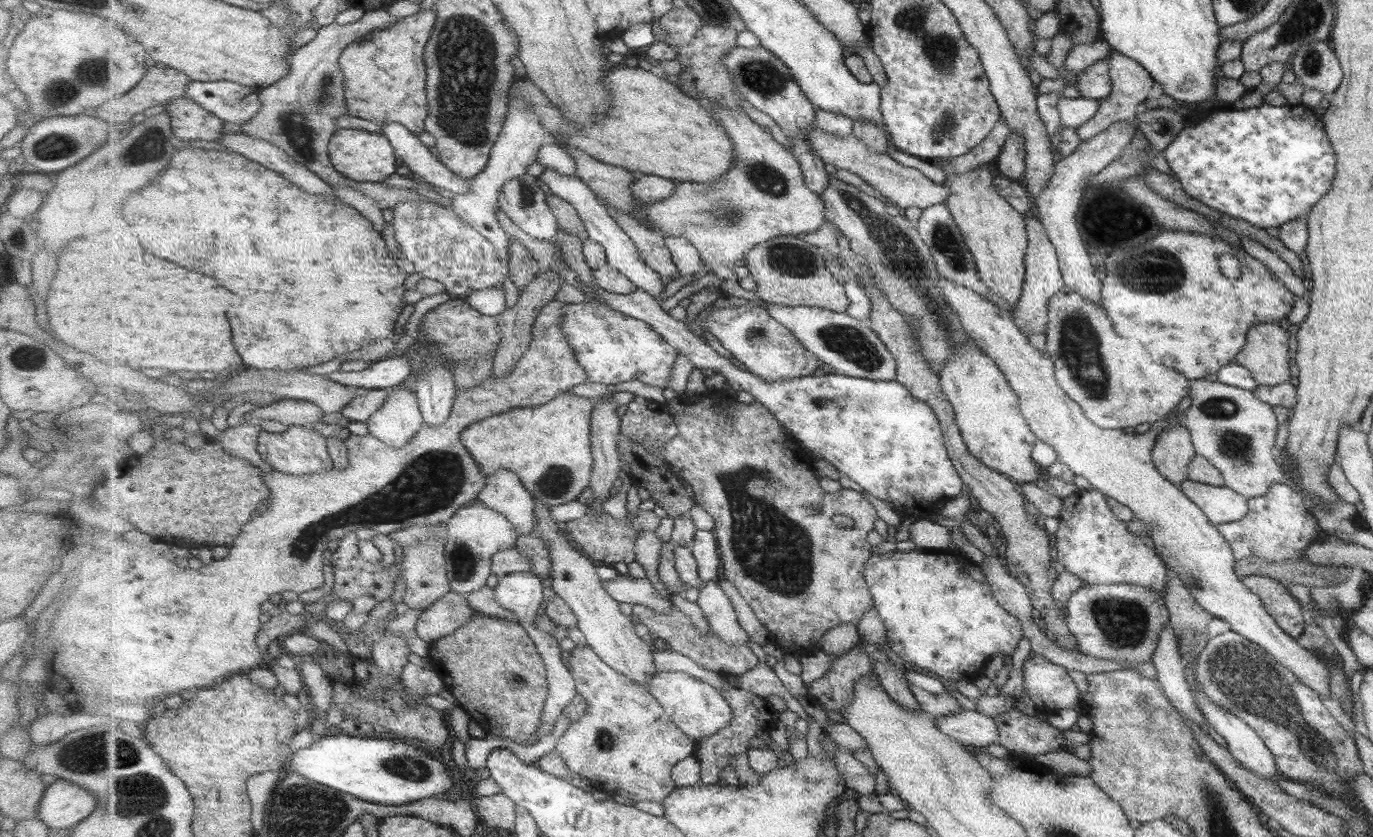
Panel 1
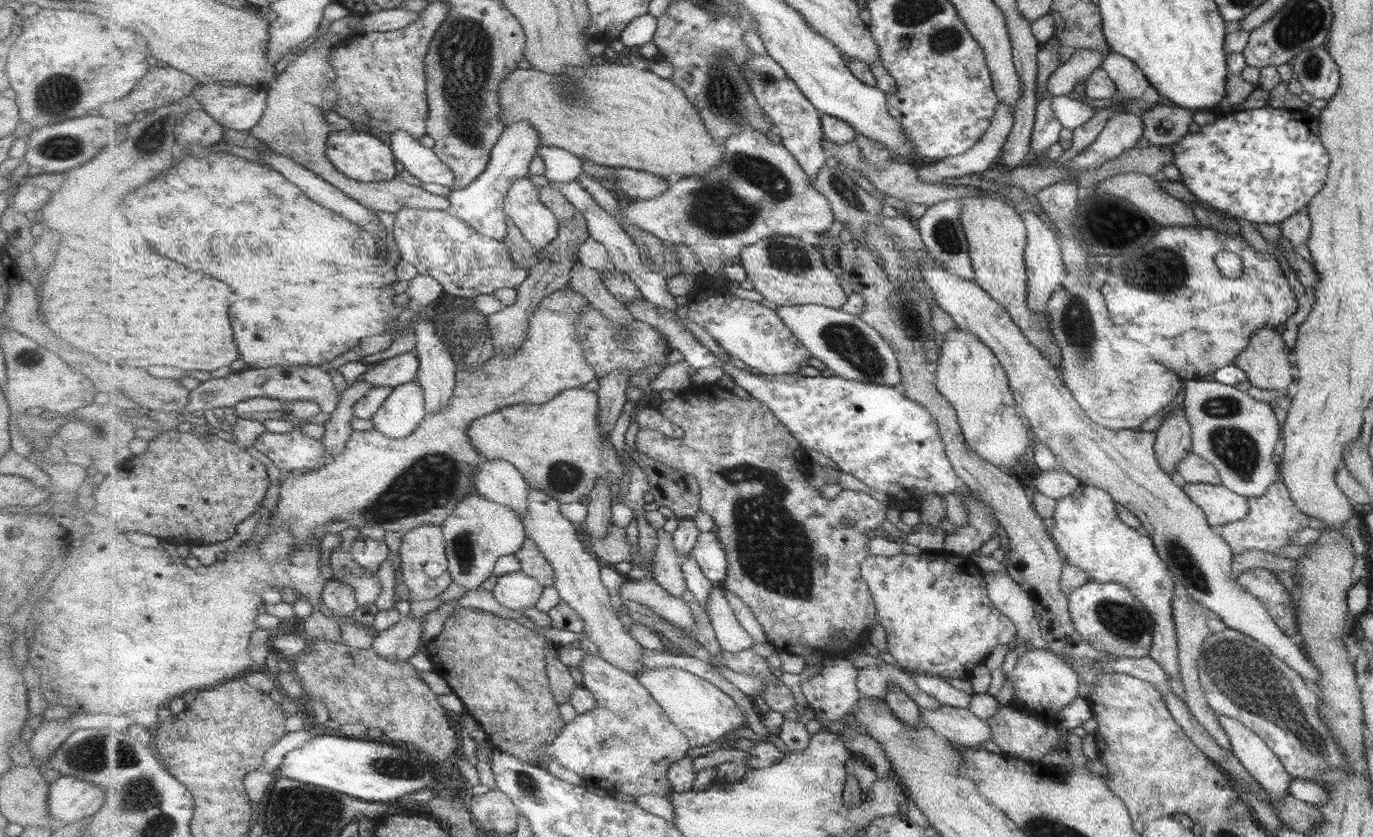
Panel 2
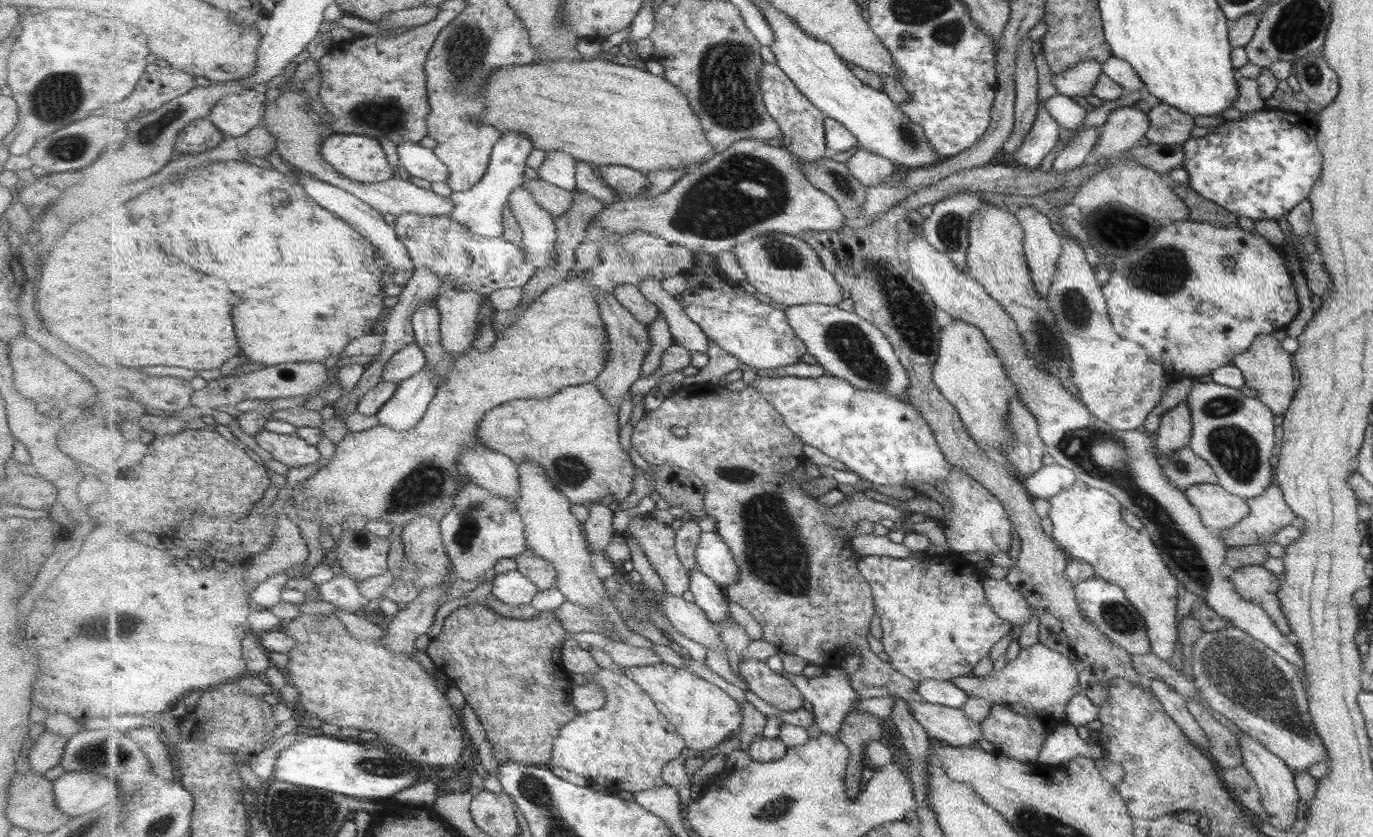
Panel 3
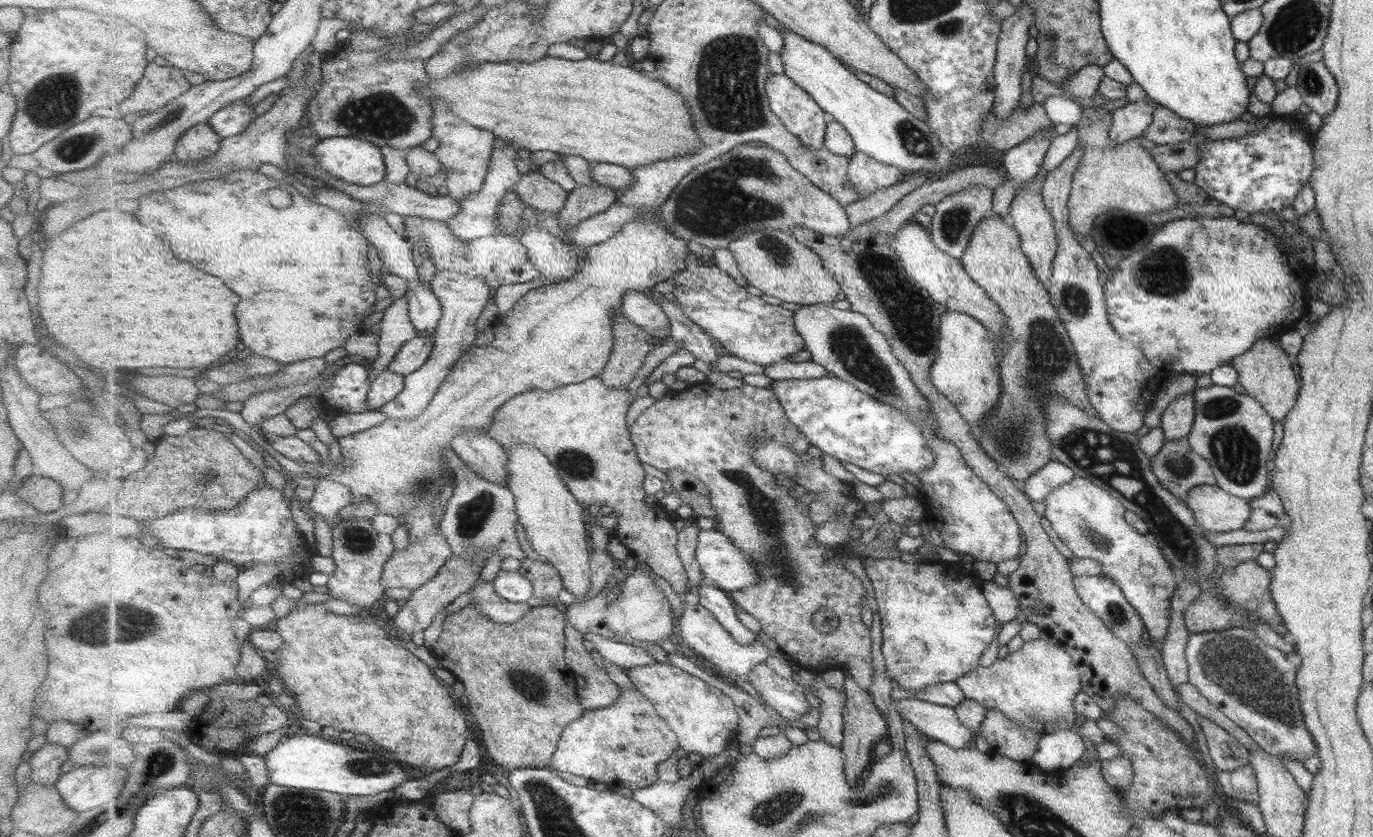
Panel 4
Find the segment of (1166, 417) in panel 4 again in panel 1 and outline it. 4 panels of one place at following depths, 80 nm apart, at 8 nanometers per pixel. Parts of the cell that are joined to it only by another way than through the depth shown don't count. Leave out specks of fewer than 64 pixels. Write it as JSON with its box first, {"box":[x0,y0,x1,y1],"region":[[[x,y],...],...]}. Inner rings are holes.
{"box":[1151,424,1195,487],"region":[[[1181,424],[1161,429],[1151,451],[1158,473],[1177,487],[1188,479],[1188,464],[1195,454],[1189,431]]]}

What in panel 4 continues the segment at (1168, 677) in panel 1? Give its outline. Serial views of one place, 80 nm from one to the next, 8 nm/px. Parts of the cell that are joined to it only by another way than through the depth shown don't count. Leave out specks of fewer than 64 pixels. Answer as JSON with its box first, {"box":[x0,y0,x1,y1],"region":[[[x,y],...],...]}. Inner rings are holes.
{"box":[1042,476,1178,645],"region":[[[1073,476],[1068,483],[1059,485],[1055,490],[1049,492],[1042,501],[1045,505],[1044,517],[1051,524],[1051,529],[1057,538],[1069,549],[1071,556],[1073,558],[1090,558],[1098,562],[1100,575],[1106,576],[1115,583],[1115,586],[1119,586],[1126,601],[1138,611],[1142,625],[1145,627],[1145,637],[1157,645],[1161,644],[1168,631],[1170,619],[1168,608],[1170,609],[1170,598],[1177,585],[1178,576],[1167,564],[1161,551],[1152,546],[1145,535],[1138,534],[1130,524],[1126,523],[1126,510],[1122,503],[1102,487],[1091,484],[1087,482],[1087,479],[1079,476]]]}

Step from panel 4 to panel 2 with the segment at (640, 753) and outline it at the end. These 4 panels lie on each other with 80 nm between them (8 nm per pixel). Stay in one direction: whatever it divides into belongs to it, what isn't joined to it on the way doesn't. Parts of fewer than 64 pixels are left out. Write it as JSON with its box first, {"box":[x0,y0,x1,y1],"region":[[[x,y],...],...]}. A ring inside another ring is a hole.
{"box":[550,655,692,797],"region":[[[585,655],[577,670],[582,680],[582,689],[591,691],[596,699],[596,707],[585,714],[576,716],[566,725],[561,735],[551,744],[550,756],[559,760],[567,770],[579,774],[588,785],[613,790],[634,797],[645,795],[671,795],[674,793],[669,778],[669,770],[675,762],[687,757],[692,749],[689,738],[672,722],[670,715],[655,700],[651,691],[630,672],[613,666],[599,655]]]}

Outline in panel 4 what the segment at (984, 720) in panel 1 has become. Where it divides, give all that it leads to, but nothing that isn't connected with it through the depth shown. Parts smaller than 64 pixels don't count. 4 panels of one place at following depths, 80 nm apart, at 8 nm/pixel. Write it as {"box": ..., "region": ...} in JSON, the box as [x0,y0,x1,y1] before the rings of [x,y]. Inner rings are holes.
{"box":[892,699,975,749],"region":[[[901,699],[892,704],[903,719],[909,719],[927,740],[945,743],[952,749],[971,747],[975,735],[957,722],[953,707],[935,705],[919,699]]]}

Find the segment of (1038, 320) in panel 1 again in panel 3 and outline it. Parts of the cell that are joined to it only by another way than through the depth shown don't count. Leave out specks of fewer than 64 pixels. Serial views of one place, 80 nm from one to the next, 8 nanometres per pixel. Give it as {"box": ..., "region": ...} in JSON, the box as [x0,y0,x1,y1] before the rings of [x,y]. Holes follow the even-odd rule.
{"box":[1014,205,1062,297],"region":[[[1028,205],[1016,207],[1014,215],[1025,231],[1025,258],[1030,268],[1031,283],[1039,297],[1049,296],[1057,273],[1059,255],[1062,254],[1062,239],[1049,226],[1051,216],[1037,212]]]}

